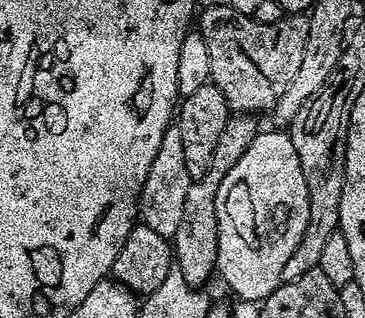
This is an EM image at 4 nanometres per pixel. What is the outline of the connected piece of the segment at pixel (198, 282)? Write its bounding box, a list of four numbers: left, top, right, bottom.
[172,113,260,288]

